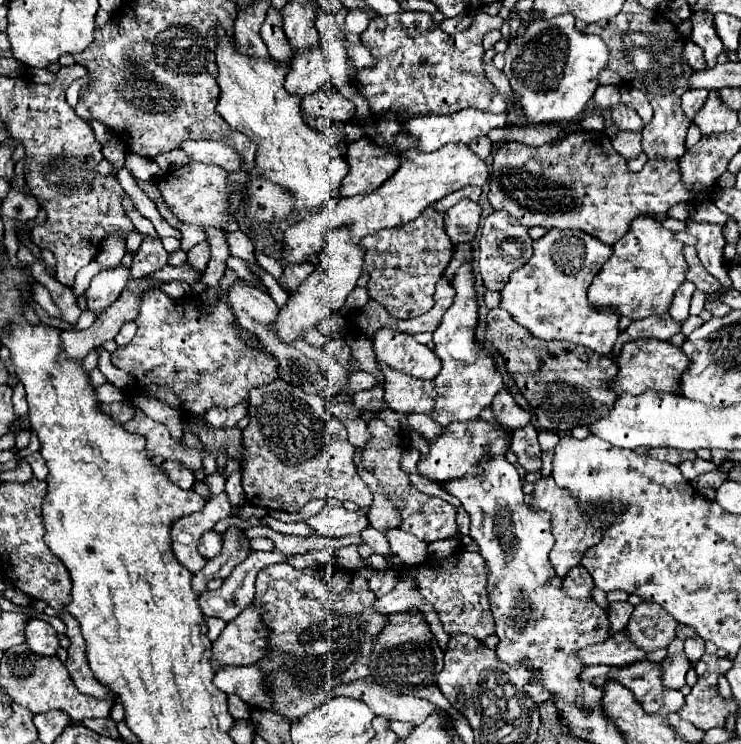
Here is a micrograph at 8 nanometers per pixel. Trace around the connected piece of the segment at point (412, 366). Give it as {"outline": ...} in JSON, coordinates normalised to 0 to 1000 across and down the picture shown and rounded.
{"outline":[[[518,440],[502,453],[502,464],[513,485],[545,501],[556,501],[561,509],[583,509],[596,496],[591,477],[551,448]]]}

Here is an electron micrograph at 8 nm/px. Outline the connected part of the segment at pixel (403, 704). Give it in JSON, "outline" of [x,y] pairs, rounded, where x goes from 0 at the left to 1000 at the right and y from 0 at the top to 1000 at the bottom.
{"outline":[[[494,913],[453,921],[445,929],[445,937],[475,937],[494,945],[507,961],[518,961],[524,966],[537,969],[556,969],[559,974],[567,974],[567,969],[572,969],[572,964],[578,964],[578,958],[588,953],[588,948],[583,948],[580,942],[556,934],[543,934]]]}

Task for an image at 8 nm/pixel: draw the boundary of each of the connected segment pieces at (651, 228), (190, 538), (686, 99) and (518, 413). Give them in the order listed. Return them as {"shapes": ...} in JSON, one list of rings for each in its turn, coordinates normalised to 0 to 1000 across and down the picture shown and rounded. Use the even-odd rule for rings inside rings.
{"shapes":[[[[872,286],[853,297],[850,310],[829,327],[829,340],[802,372],[794,402],[804,413],[829,413],[837,423],[850,429],[872,429],[877,423],[893,423],[904,415],[907,397],[920,378],[926,378],[928,356],[923,351],[923,327],[910,321],[893,300]]],[[[297,663],[286,668],[286,673],[281,673],[273,687],[248,692],[232,706],[232,738],[238,751],[251,765],[267,770],[281,757],[265,738],[267,727],[273,716],[283,714],[294,700],[305,698],[310,690],[313,690],[313,676],[308,673],[305,663]]],[[[931,120],[928,125],[923,125],[923,130],[920,130],[920,147],[923,147],[923,152],[926,152],[926,157],[931,163],[947,147],[953,130],[955,130],[955,122],[953,120]]],[[[680,520],[664,539],[664,550],[669,555],[669,566],[677,571],[686,571],[691,577],[707,574],[715,566],[715,555],[707,552],[691,534],[691,528]]]]}

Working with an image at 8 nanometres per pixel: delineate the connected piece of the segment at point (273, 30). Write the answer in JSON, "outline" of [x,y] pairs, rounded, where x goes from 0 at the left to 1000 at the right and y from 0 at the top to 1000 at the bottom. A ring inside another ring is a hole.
{"outline":[[[364,9],[359,28],[354,31],[351,39],[351,50],[356,55],[356,60],[362,63],[362,71],[367,79],[372,82],[391,82],[397,77],[397,66],[389,58],[389,50],[381,39],[381,23],[378,15],[372,15],[370,9]]]}

